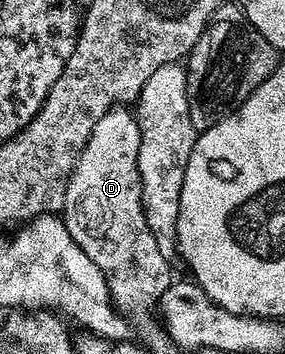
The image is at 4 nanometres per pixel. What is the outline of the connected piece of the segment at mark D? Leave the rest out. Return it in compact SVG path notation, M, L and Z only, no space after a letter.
M114 108L95 124L73 169L65 193L63 221L71 240L99 264L109 285L109 294L118 307L153 306L174 285L170 259L159 252L147 224L141 199L139 140L141 129L136 113Z

